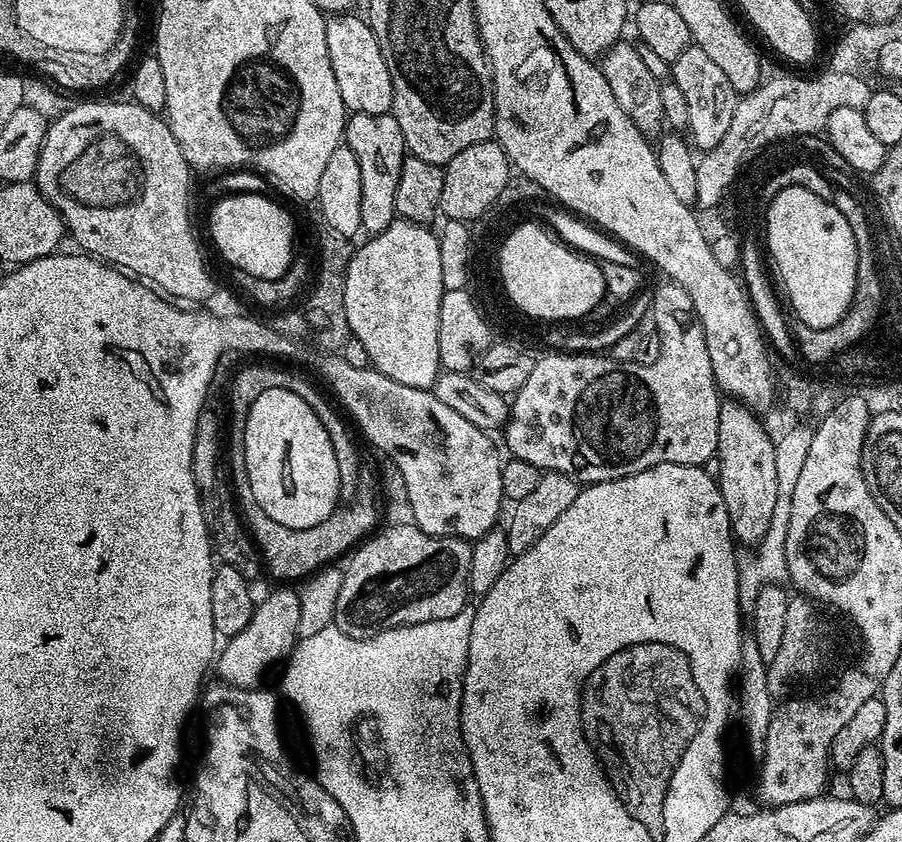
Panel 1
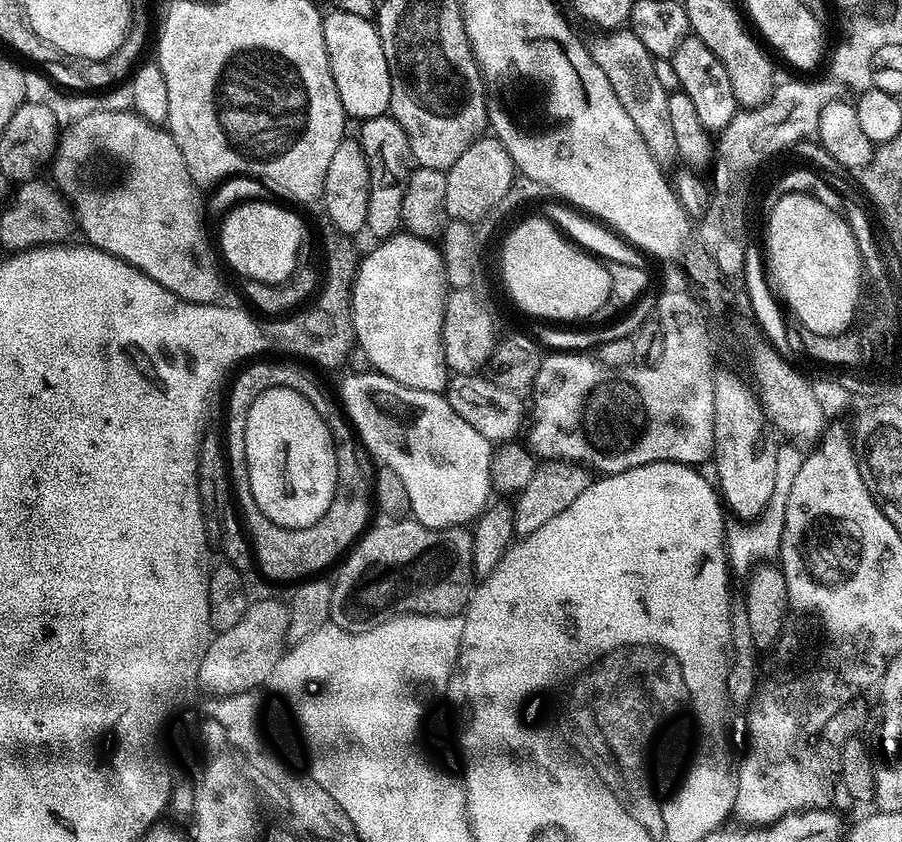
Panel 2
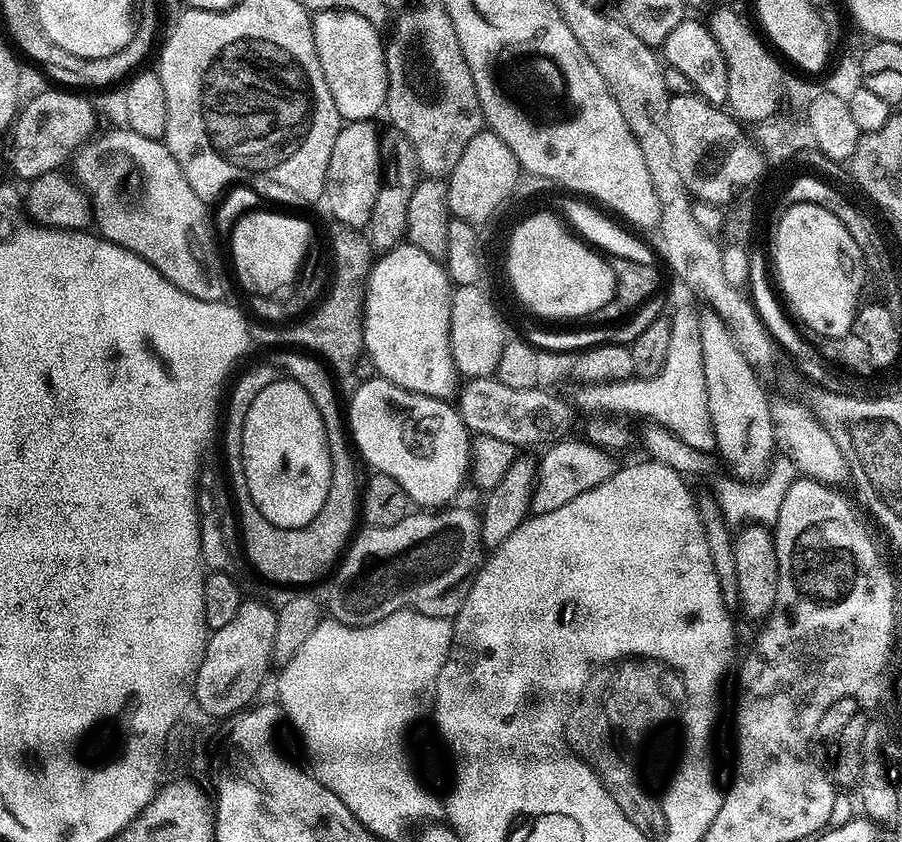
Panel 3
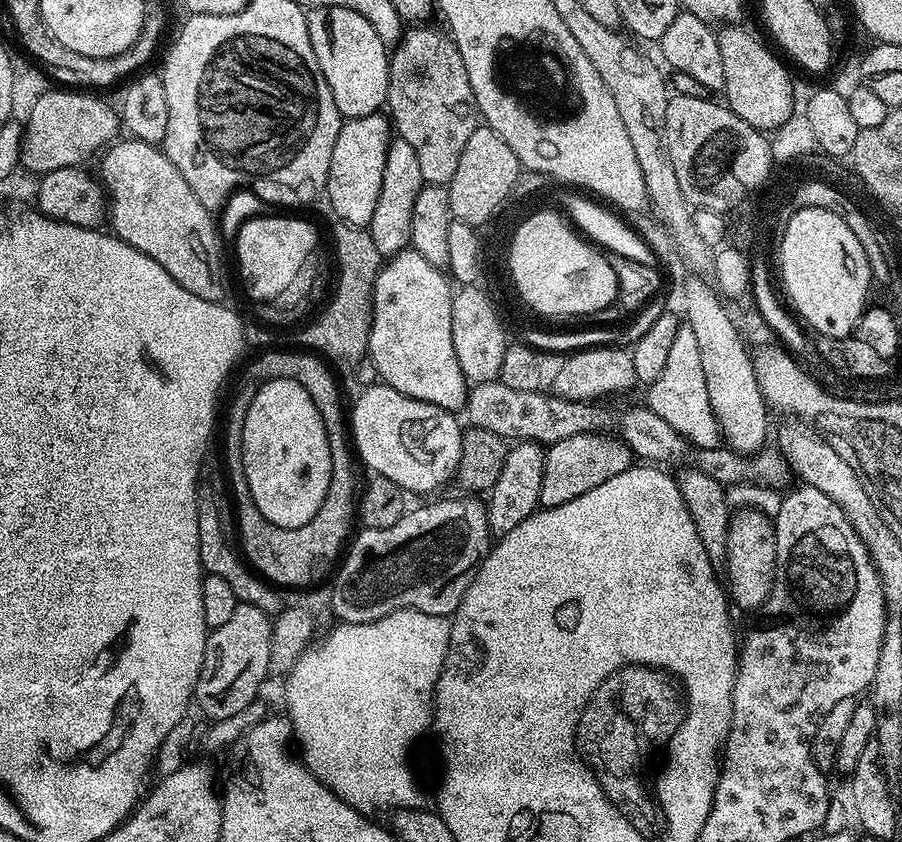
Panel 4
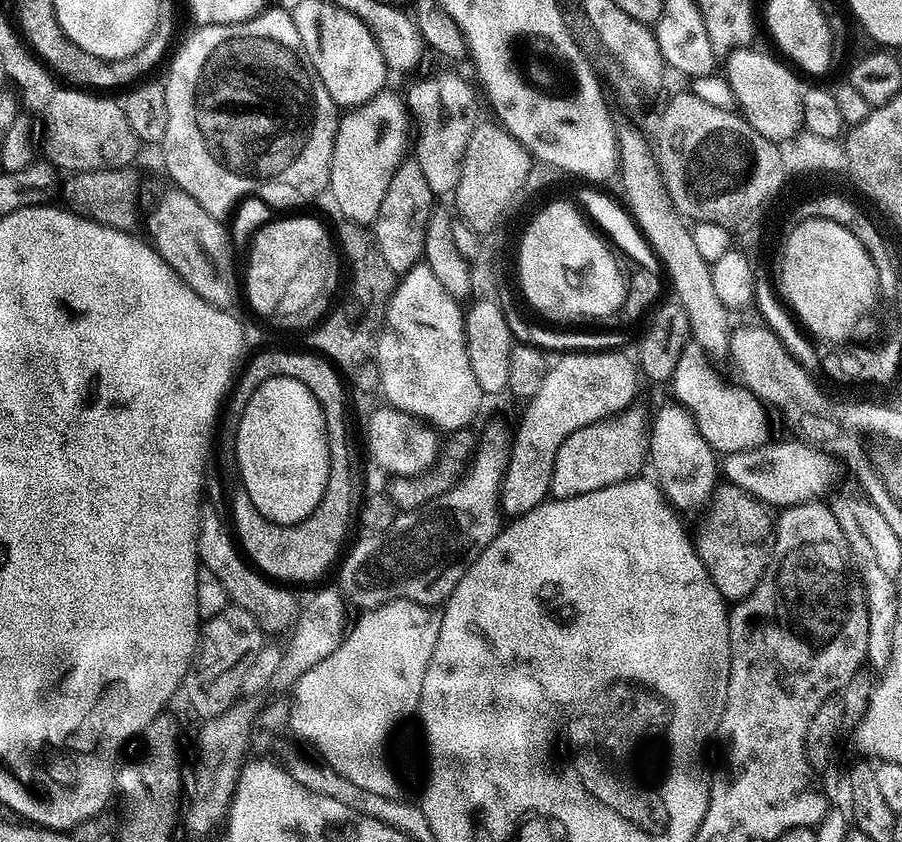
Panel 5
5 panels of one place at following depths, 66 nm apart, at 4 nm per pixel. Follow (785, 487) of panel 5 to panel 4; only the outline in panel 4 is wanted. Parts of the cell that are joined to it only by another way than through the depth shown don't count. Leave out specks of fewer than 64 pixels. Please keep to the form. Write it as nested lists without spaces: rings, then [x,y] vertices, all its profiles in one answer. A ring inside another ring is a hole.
[[[647,406],[628,408],[625,412],[618,413],[616,428],[620,431],[617,432],[619,439],[632,449],[633,457],[640,459],[641,456],[644,459],[641,461],[651,462],[656,466],[672,466],[668,464],[680,464],[683,460],[689,460],[687,463],[693,469],[701,471],[704,475],[709,475],[710,478],[714,478],[715,482],[723,486],[747,482],[761,488],[779,489],[780,483],[790,476],[790,465],[779,451],[761,450],[753,455],[741,455],[727,446],[695,448],[683,436],[676,433],[674,426],[670,426],[666,422],[666,418],[654,414],[654,410]]]

